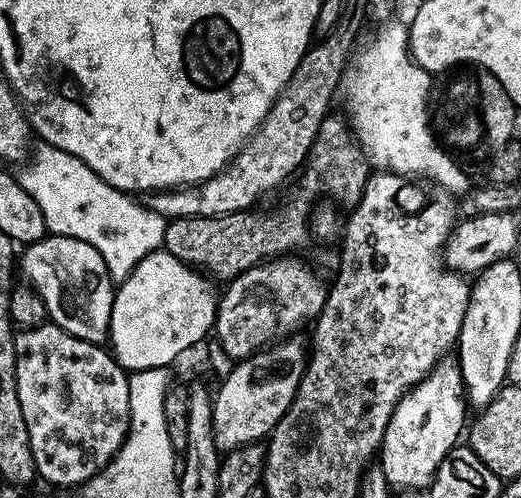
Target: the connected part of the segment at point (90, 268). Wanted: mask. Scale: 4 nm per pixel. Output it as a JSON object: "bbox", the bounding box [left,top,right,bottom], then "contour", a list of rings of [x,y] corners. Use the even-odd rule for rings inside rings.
{"bbox":[21,234,117,345],"contour":[[[48,234],[22,249],[21,272],[28,276],[24,277],[35,292],[41,294],[50,323],[85,342],[102,345],[108,339],[117,288],[105,266],[105,258],[89,242]]]}

